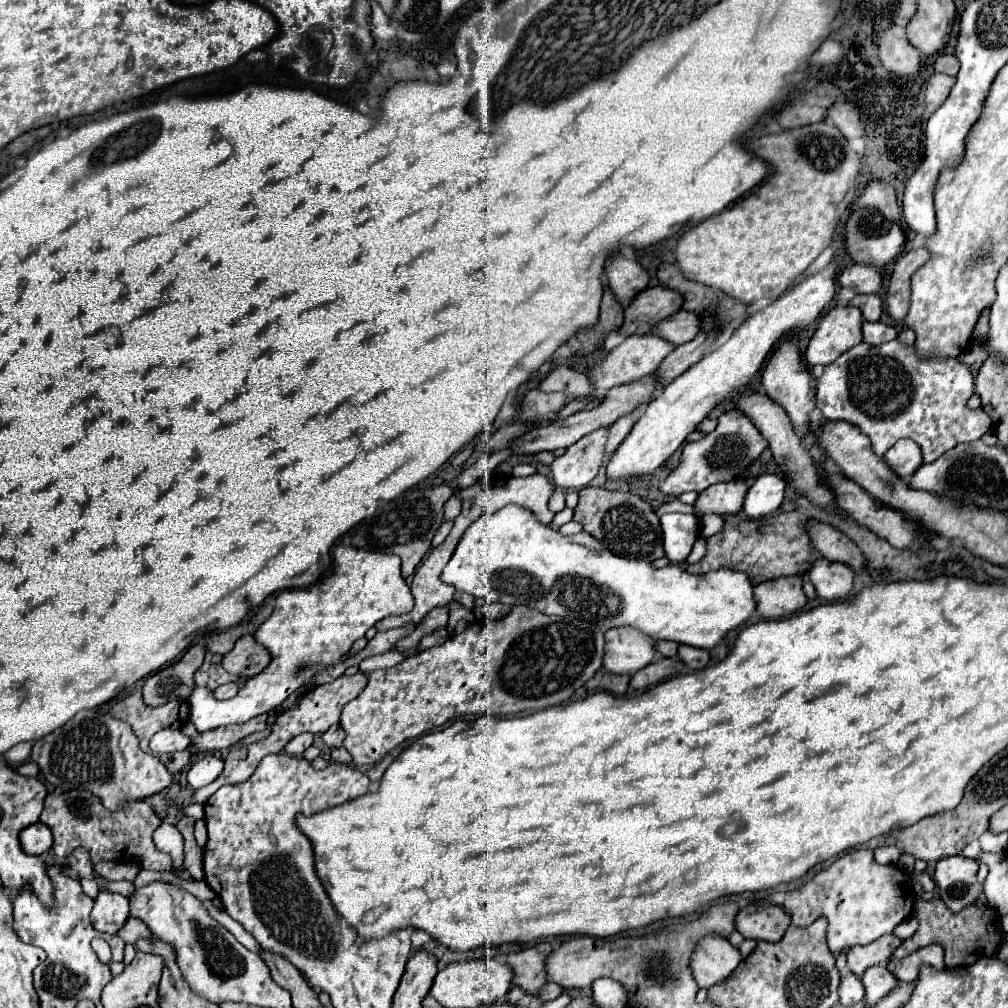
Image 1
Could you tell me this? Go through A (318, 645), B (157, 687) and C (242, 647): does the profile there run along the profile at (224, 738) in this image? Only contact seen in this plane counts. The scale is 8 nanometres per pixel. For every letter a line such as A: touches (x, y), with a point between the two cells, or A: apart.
A: touches (224, 725)
B: apart
C: apart

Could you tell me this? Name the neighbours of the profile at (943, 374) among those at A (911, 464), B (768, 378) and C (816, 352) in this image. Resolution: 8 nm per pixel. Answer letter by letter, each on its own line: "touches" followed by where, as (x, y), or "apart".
A: touches (910, 439)
B: touches (815, 389)
C: touches (842, 353)

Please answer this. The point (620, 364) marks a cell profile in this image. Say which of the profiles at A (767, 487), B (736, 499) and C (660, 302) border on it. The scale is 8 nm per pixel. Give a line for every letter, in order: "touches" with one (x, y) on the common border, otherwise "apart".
A: apart
B: apart
C: touches (641, 334)

